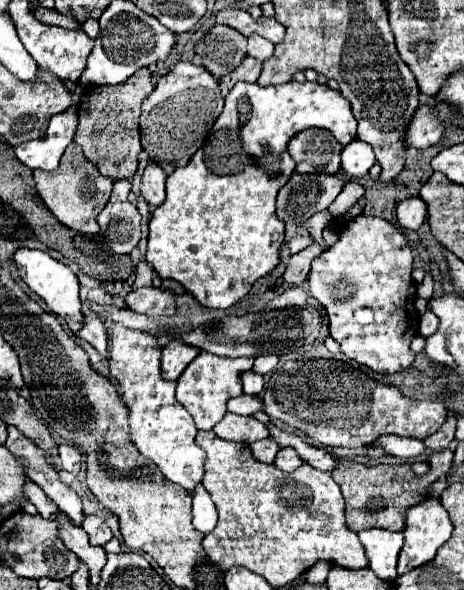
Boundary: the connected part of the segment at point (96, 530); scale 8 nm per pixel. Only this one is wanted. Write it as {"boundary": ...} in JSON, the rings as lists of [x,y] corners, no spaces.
{"boundary":[[[86,516],[84,522],[82,522],[82,528],[90,536],[92,546],[104,546],[112,538],[112,532],[110,532],[108,524],[98,516]]]}

